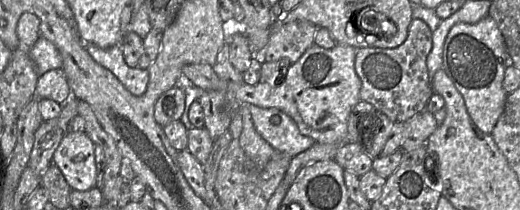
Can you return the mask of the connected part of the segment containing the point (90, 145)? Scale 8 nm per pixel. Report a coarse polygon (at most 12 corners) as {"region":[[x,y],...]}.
{"region":[[65,133],[52,162],[72,190],[96,187],[94,143]]}

